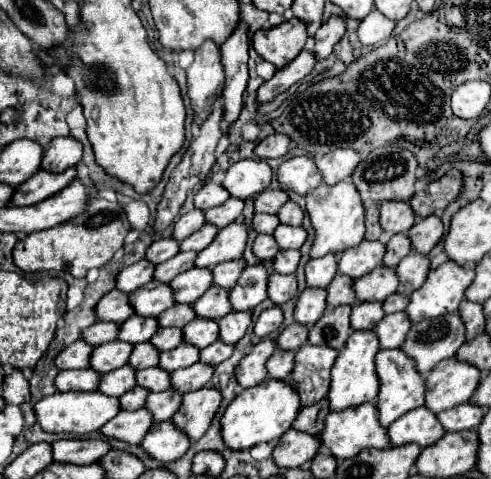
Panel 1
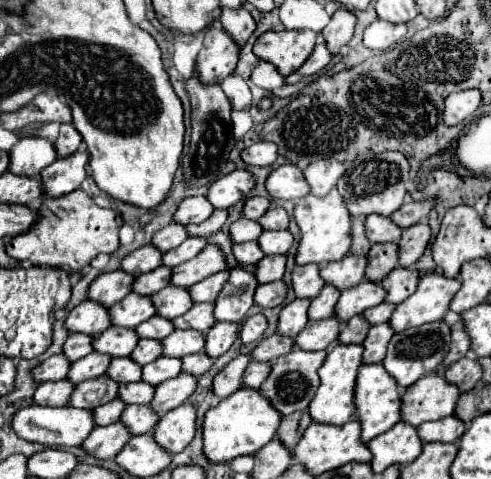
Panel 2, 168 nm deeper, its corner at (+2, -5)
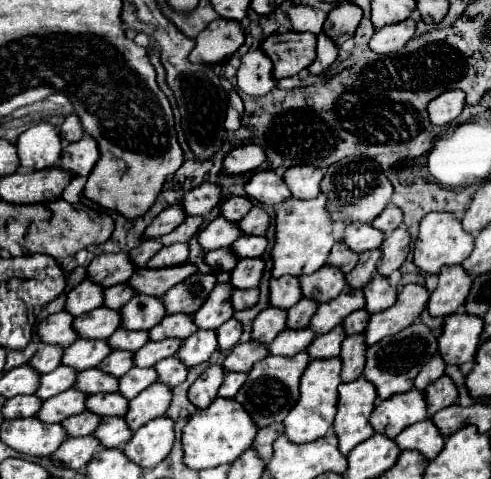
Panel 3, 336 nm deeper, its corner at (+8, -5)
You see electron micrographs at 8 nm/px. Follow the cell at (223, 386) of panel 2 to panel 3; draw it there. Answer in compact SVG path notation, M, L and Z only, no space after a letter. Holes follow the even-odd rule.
M210 366L188 390L188 398L194 406L204 408L208 406L216 396L218 388L222 386L224 380L224 368L222 366Z

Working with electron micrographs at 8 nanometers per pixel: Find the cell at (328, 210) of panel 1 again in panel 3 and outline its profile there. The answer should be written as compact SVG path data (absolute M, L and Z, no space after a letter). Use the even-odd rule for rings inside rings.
M324 194L312 198L312 200L300 200L300 198L288 198L284 204L276 210L276 244L272 248L274 268L272 276L304 276L312 274L318 268L322 268L328 262L330 250L334 246L332 236L334 220L328 212L328 198Z

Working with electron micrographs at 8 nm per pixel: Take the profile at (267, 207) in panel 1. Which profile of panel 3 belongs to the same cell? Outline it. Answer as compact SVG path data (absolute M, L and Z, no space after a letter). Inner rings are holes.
M228 196L222 202L222 216L226 216L228 220L240 222L240 218L244 218L244 214L248 214L248 210L252 208L250 198L246 196Z

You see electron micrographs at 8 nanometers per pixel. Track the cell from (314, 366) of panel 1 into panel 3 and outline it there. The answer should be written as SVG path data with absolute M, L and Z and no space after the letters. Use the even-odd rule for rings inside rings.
M300 352L296 356L268 356L256 362L256 366L252 366L252 370L248 372L248 380L234 396L234 400L244 406L244 410L260 428L270 426L274 422L282 422L288 410L292 410L292 406L296 404L296 398L300 394L300 374L306 370L308 362L308 352Z

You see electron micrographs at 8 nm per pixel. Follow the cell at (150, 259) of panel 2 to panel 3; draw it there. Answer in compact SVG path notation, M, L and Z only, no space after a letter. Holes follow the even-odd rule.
M128 252L118 254L100 254L88 266L88 276L102 284L104 288L128 282L128 278L136 272L136 264L128 258Z

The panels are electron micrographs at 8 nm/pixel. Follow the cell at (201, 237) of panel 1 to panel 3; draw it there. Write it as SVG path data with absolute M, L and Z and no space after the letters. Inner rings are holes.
M176 242L172 246L164 246L152 260L148 260L150 268L162 268L162 266L176 266L186 262L190 256L190 248L184 242Z

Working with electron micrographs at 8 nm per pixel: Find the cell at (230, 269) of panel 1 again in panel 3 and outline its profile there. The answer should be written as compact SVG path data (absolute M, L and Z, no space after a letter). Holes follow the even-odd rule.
M194 274L188 280L176 284L162 296L168 314L178 314L178 312L194 314L204 304L214 284L216 284L216 274Z

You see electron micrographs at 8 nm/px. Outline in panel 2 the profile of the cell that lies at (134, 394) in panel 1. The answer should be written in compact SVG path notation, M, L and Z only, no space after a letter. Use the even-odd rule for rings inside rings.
M118 400L108 402L106 406L94 408L94 410L92 410L94 424L96 424L96 426L108 426L108 424L116 422L116 420L120 418L120 414L122 414L124 408L126 408L126 404L124 404L124 402L118 402Z

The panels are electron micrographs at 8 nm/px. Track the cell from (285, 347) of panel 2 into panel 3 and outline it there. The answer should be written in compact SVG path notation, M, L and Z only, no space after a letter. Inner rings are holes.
M246 342L246 344L236 344L226 360L224 360L224 370L230 372L248 372L260 358L268 356L268 346L260 344L260 342Z

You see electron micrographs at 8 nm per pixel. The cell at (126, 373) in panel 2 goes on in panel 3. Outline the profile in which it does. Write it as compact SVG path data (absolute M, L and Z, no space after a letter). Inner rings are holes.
M98 368L82 370L76 378L74 388L82 390L84 394L96 394L96 392L116 392L118 378L112 374L104 374Z

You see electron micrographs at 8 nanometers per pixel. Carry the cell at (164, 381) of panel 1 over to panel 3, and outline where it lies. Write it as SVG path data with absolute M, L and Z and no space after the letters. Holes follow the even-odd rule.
M120 392L92 394L86 402L86 408L98 416L124 416L128 412L128 400L120 398Z

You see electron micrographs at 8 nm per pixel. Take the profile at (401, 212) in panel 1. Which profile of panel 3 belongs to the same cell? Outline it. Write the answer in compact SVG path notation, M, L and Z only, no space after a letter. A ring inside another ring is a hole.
M352 222L346 226L344 240L352 250L362 252L362 250L380 248L384 242L384 234L382 234L382 230L376 230L368 222Z

